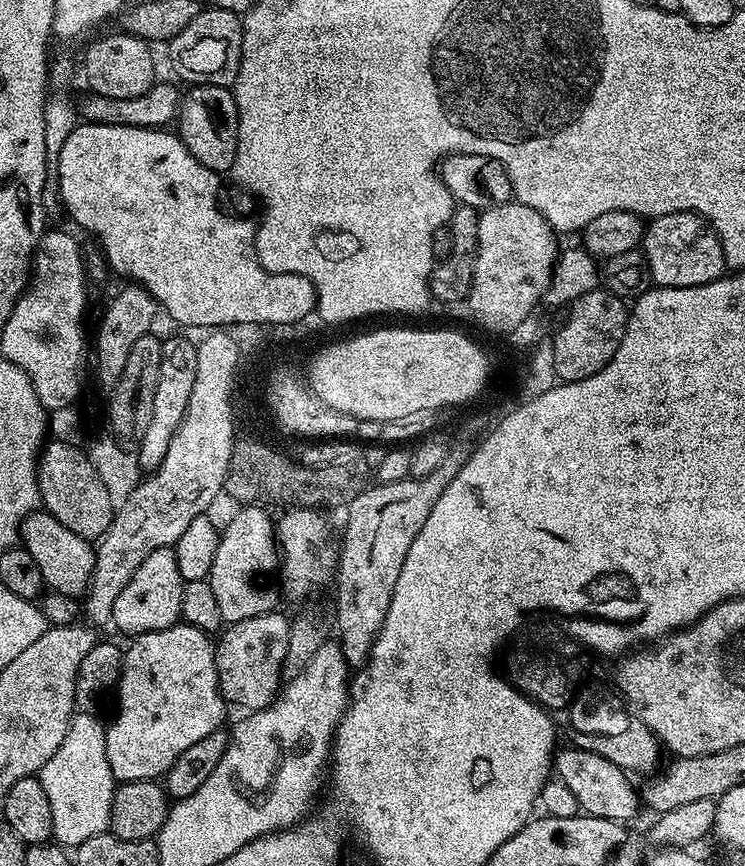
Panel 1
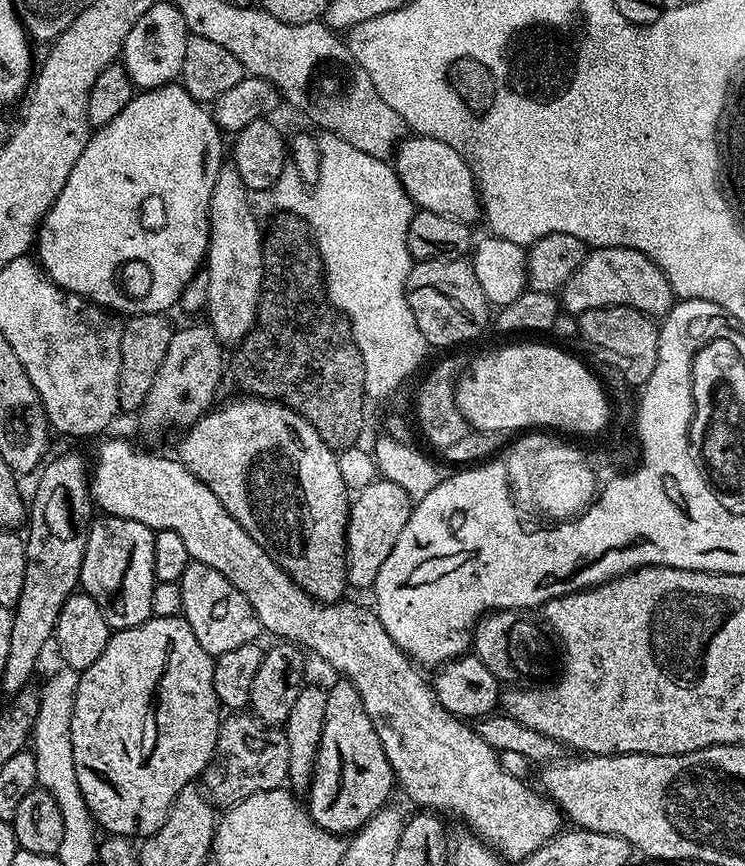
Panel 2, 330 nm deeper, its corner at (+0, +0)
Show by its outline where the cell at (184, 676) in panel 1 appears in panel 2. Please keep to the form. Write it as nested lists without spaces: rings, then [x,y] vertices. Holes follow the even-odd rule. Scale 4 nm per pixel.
[[[183,615],[171,616],[170,618],[158,618],[153,616],[145,624],[139,624],[133,628],[121,628],[113,631],[109,635],[106,642],[106,650],[102,650],[102,654],[98,657],[98,662],[94,662],[94,666],[87,668],[85,672],[80,673],[80,681],[78,682],[78,690],[74,698],[74,714],[70,722],[70,738],[72,739],[72,753],[74,754],[74,770],[78,774],[78,786],[82,790],[82,798],[86,802],[86,806],[92,812],[92,819],[96,821],[101,829],[105,828],[105,833],[122,836],[125,838],[147,838],[153,836],[162,826],[162,822],[166,822],[168,811],[172,808],[174,798],[178,794],[178,790],[182,790],[182,786],[193,783],[197,778],[203,777],[205,768],[212,762],[212,756],[216,753],[216,739],[218,738],[218,730],[222,719],[222,705],[220,699],[214,694],[214,658],[210,654],[206,654],[206,650],[202,650],[202,645],[199,644],[198,638],[194,638],[194,630],[190,630],[190,622],[185,620]]]

